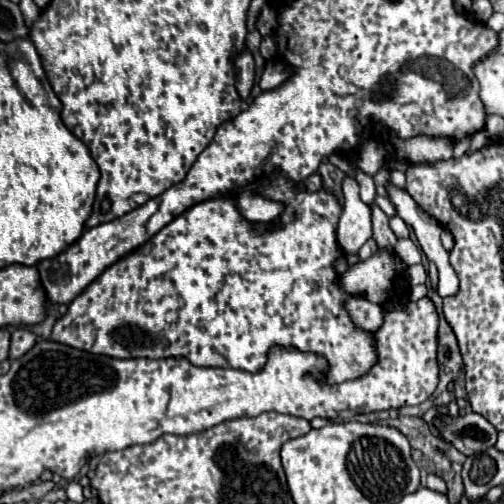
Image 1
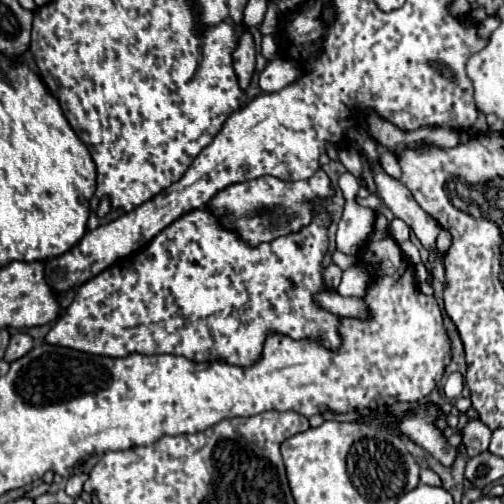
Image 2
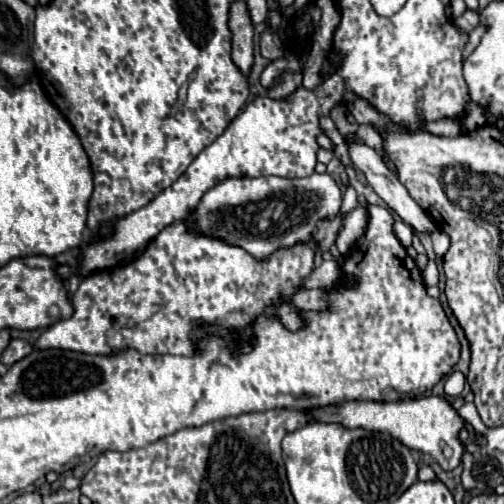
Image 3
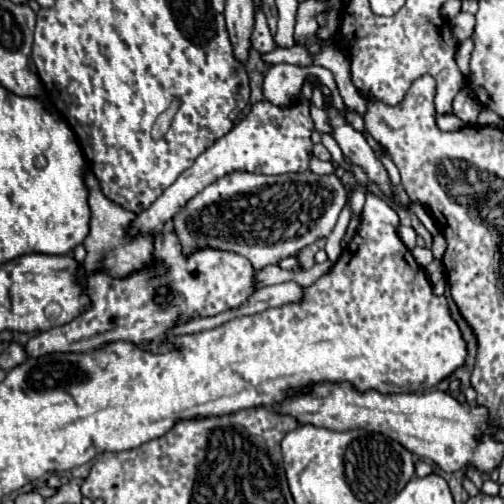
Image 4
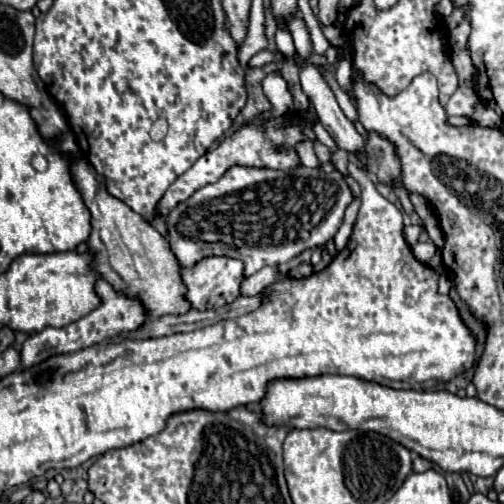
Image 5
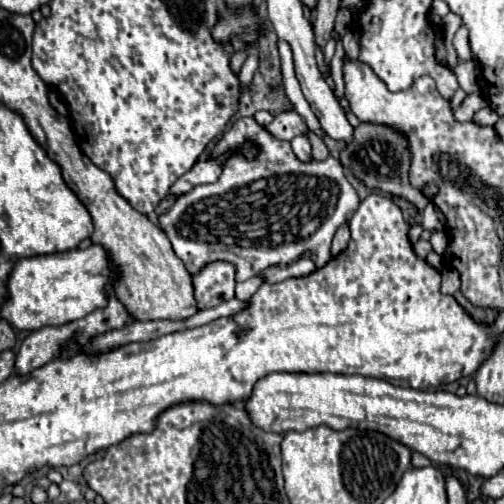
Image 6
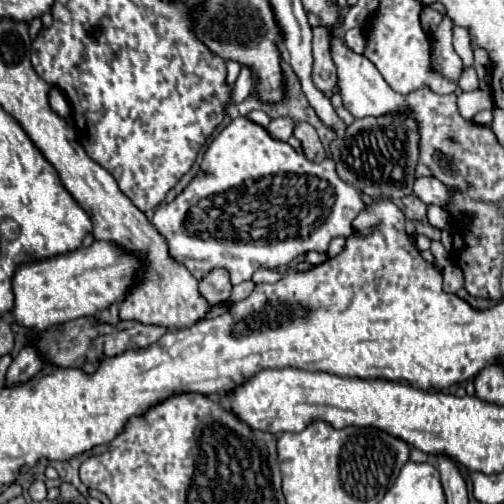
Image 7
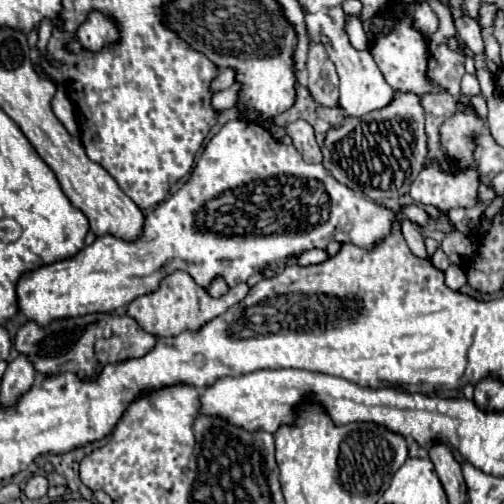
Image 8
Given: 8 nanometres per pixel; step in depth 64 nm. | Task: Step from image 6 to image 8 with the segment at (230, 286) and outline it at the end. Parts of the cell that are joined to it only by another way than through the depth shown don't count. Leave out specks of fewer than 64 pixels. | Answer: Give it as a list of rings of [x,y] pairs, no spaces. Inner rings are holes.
[[[218,276],[216,280],[212,280],[212,284],[206,288],[206,292],[208,292],[212,298],[220,298],[220,296],[224,296],[228,290],[230,290],[228,284],[224,284],[224,280],[222,280],[220,276]]]

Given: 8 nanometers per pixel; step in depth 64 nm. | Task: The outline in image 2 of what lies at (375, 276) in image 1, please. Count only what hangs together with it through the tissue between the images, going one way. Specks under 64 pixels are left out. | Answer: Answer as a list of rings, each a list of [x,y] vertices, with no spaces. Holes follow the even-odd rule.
[[[354,264],[342,272],[342,282],[338,286],[338,294],[342,296],[364,296],[364,288],[368,288],[368,268],[364,264]]]

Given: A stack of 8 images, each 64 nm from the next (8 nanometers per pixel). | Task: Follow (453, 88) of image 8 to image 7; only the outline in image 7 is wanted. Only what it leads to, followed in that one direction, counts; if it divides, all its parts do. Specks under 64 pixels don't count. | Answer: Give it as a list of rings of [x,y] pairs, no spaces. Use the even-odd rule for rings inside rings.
[[[444,16],[438,30],[434,32],[434,46],[432,46],[432,68],[442,72],[444,76],[458,80],[462,72],[462,60],[452,48],[452,18]]]

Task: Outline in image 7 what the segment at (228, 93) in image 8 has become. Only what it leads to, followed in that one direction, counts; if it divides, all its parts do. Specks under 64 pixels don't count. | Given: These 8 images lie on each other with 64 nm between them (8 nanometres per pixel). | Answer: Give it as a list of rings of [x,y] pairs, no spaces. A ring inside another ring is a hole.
[[[244,66],[232,90],[232,102],[242,102],[250,92],[252,92],[252,72],[248,66]]]

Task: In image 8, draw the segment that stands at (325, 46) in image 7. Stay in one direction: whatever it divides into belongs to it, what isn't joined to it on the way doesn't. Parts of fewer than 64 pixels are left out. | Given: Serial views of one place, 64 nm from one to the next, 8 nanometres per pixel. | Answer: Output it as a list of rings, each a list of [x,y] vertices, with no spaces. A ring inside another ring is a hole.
[[[312,42],[308,52],[308,90],[320,106],[334,108],[338,104],[338,74],[328,60],[324,44]]]

